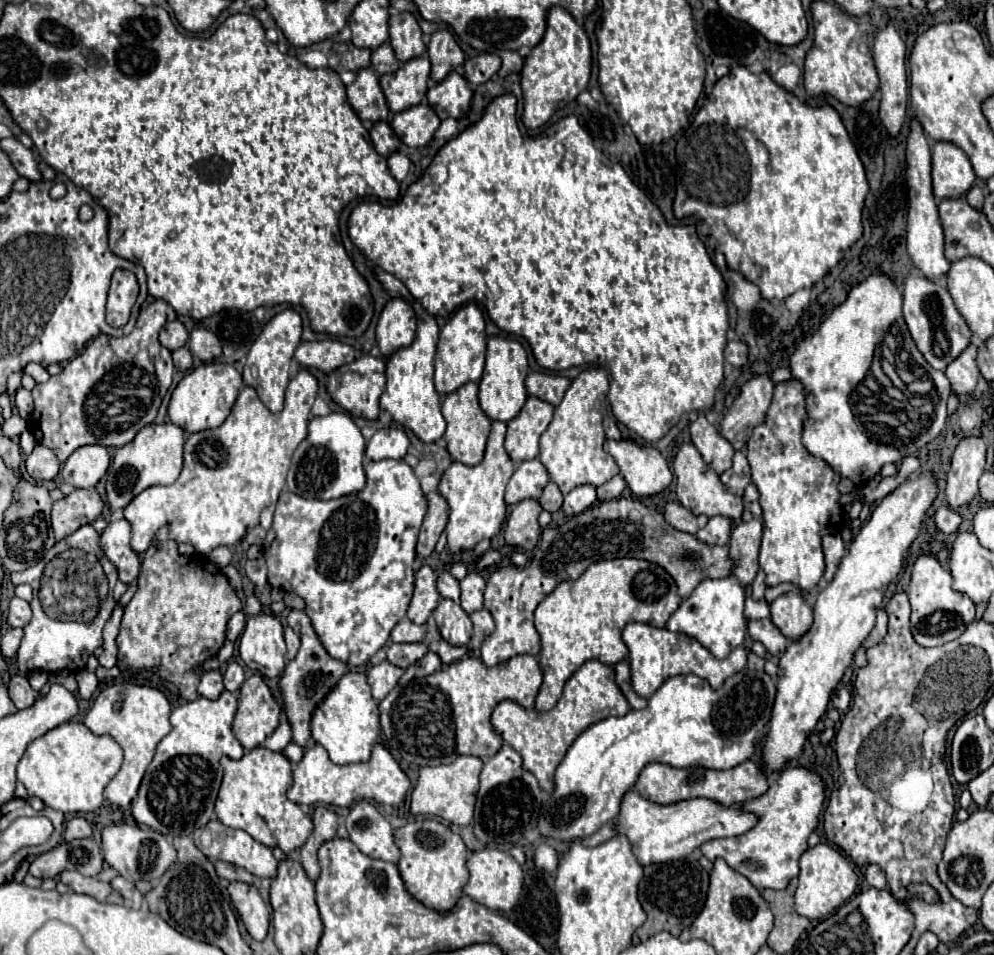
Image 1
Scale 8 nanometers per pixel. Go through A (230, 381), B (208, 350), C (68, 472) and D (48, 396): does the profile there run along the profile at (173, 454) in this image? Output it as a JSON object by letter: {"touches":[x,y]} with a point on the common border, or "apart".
{"A":{"touches":[177,425]},"B":"apart","C":{"touches":[109,466]},"D":{"touches":[134,436]}}

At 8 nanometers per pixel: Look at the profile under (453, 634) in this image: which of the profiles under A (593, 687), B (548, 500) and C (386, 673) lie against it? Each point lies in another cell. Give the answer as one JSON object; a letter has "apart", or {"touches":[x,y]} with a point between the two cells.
{"A":"apart","B":"apart","C":"apart"}

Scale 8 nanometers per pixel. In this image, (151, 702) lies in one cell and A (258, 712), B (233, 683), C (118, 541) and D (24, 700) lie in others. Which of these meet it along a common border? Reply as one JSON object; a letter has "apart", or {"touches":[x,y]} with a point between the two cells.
{"A":"apart","B":"apart","C":"apart","D":"apart"}

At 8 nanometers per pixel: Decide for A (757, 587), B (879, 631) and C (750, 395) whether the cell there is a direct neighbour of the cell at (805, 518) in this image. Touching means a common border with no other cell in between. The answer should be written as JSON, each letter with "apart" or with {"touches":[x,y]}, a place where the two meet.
{"A":{"touches":[764,577]},"B":"apart","C":{"touches":[761,423]}}

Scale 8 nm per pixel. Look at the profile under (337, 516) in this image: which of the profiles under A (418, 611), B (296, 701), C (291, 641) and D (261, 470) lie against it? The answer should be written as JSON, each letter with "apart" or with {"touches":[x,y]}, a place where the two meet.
{"A":{"touches":[412,591]},"B":{"touches":[322,642]},"C":"apart","D":{"touches":[279,495]}}

